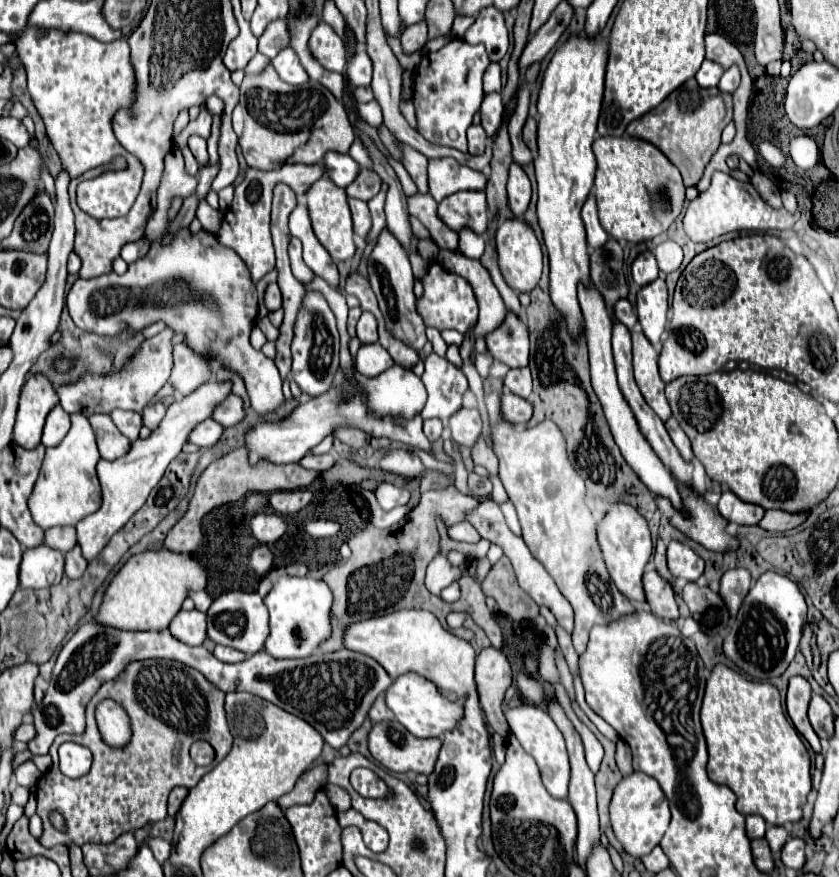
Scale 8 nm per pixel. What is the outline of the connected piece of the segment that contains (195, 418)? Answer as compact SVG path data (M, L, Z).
M207 381L207 383L203 383L191 395L187 395L179 401L173 401L167 407L165 419L151 433L151 437L133 441L133 445L125 457L121 457L117 461L105 461L105 459L99 461L97 475L99 475L101 489L103 489L101 509L77 523L79 545L81 545L83 557L87 561L95 559L95 555L99 555L99 551L103 551L103 547L109 543L111 535L115 535L115 531L119 531L131 519L131 515L135 515L135 511L139 511L139 507L143 507L149 491L159 483L167 465L181 453L181 447L189 441L191 431L201 421L209 419L213 415L215 407L219 403L223 403L223 399L227 399L227 395L231 395L231 381Z

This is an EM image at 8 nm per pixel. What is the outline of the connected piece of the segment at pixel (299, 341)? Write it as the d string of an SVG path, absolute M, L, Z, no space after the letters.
M307 291L297 315L291 351L293 351L291 377L299 385L301 393L305 397L319 397L327 393L333 387L333 379L339 371L339 331L335 325L335 315L321 293Z

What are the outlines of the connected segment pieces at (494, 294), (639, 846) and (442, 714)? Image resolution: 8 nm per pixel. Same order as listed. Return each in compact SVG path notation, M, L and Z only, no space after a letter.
M441 249L437 261L447 269L453 271L461 277L465 277L473 291L475 291L475 299L479 303L479 321L475 327L475 335L485 335L489 331L493 331L495 327L499 327L505 319L505 303L499 295L499 291L495 289L489 273L485 267L481 267L479 261L469 259L457 251L449 251L449 249Z
M637 771L631 773L629 777L623 777L621 783L615 787L609 813L611 813L611 827L613 827L615 837L623 845L625 853L629 853L635 859L641 859L643 855L651 853L653 847L659 845L661 837L665 835L669 827L669 819L671 819L669 803L659 783Z
M413 671L393 681L393 685L385 691L385 703L395 713L397 721L415 737L441 737L445 731L453 729L459 721L459 715L463 715L463 701L447 701L429 679L423 679Z

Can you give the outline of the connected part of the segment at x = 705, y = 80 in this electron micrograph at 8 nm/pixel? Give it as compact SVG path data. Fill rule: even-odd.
M707 59L707 61L701 65L701 69L697 71L695 79L697 79L697 83L699 83L701 87L717 87L723 71L725 71L723 67L719 67L715 61L709 61L709 59Z

